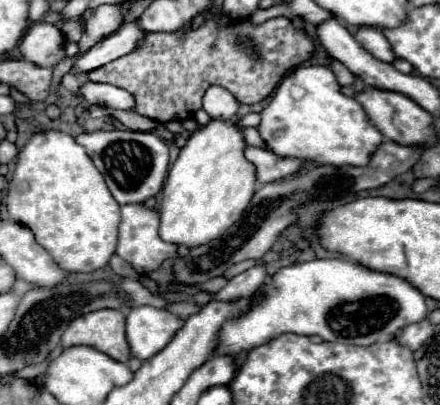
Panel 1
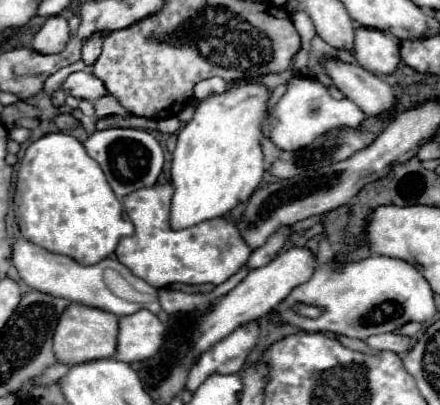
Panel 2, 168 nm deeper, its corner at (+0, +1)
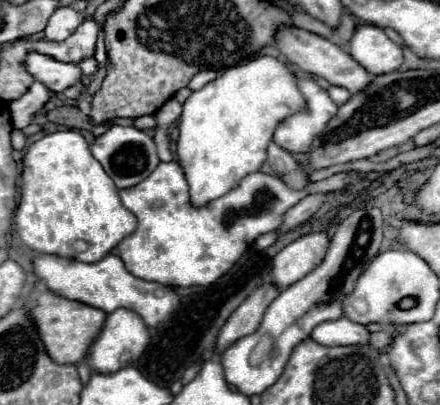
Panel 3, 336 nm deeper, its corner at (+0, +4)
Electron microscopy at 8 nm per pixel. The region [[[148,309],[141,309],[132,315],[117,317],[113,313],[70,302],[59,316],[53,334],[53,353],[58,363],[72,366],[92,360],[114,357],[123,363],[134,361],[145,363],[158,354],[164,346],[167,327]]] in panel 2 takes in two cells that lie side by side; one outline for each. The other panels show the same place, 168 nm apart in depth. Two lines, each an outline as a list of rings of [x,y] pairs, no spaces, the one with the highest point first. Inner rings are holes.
[[[70,302],[59,316],[57,326],[54,328],[52,349],[58,363],[70,367],[92,360],[114,357],[117,348],[118,322],[119,317],[113,313]]]
[[[141,309],[132,315],[119,317],[115,359],[128,364],[134,361],[145,363],[158,354],[164,346],[164,336],[168,326],[162,323],[157,316],[148,309]]]

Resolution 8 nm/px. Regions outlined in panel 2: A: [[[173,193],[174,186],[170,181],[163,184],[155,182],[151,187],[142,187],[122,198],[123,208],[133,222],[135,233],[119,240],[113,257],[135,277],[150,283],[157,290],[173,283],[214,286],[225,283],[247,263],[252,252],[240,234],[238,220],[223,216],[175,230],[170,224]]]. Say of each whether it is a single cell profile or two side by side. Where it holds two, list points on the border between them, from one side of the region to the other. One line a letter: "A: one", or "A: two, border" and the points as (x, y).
A: one

